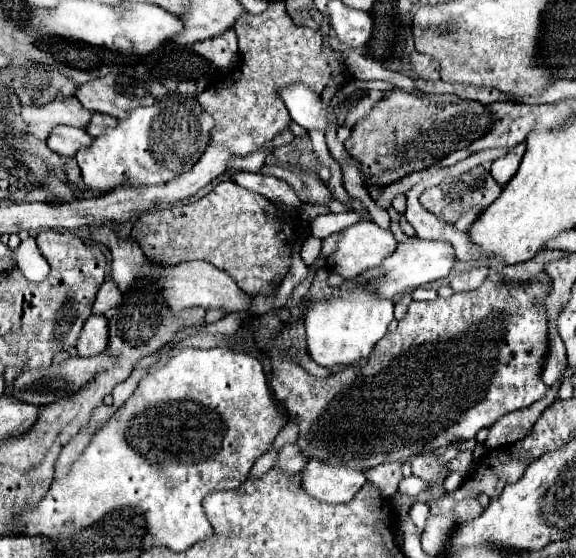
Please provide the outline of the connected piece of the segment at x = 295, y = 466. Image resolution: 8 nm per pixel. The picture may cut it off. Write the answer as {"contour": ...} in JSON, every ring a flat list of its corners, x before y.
{"contour":[[286,444,284,448,280,448,276,468,280,468,282,472,296,474,296,472,300,472,306,464,308,464,308,458,300,452,300,448,298,448,296,444]]}

